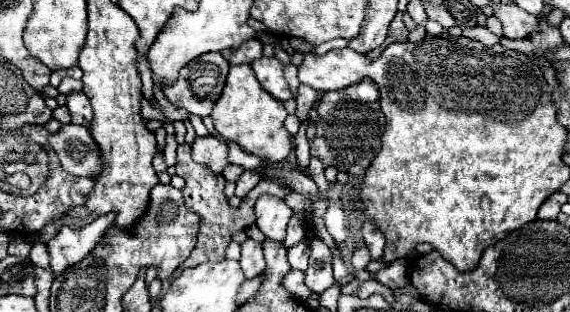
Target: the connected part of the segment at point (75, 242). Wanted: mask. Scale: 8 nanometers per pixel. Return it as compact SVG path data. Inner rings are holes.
M115 214L101 216L93 224L87 224L79 230L71 230L63 226L51 242L47 242L47 250L51 252L51 272L53 278L57 278L67 266L73 266L75 262L81 262L101 240L105 230L113 224Z

